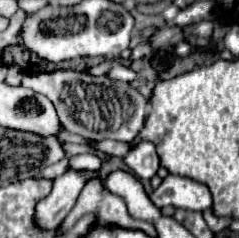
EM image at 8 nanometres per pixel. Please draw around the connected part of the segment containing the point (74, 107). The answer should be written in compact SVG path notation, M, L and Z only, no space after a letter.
M53 71L53 73L35 73L25 75L23 85L43 93L57 109L61 125L69 133L77 133L85 139L115 139L131 143L141 127L145 125L145 99L129 83L111 81L107 77L89 77L77 71Z

